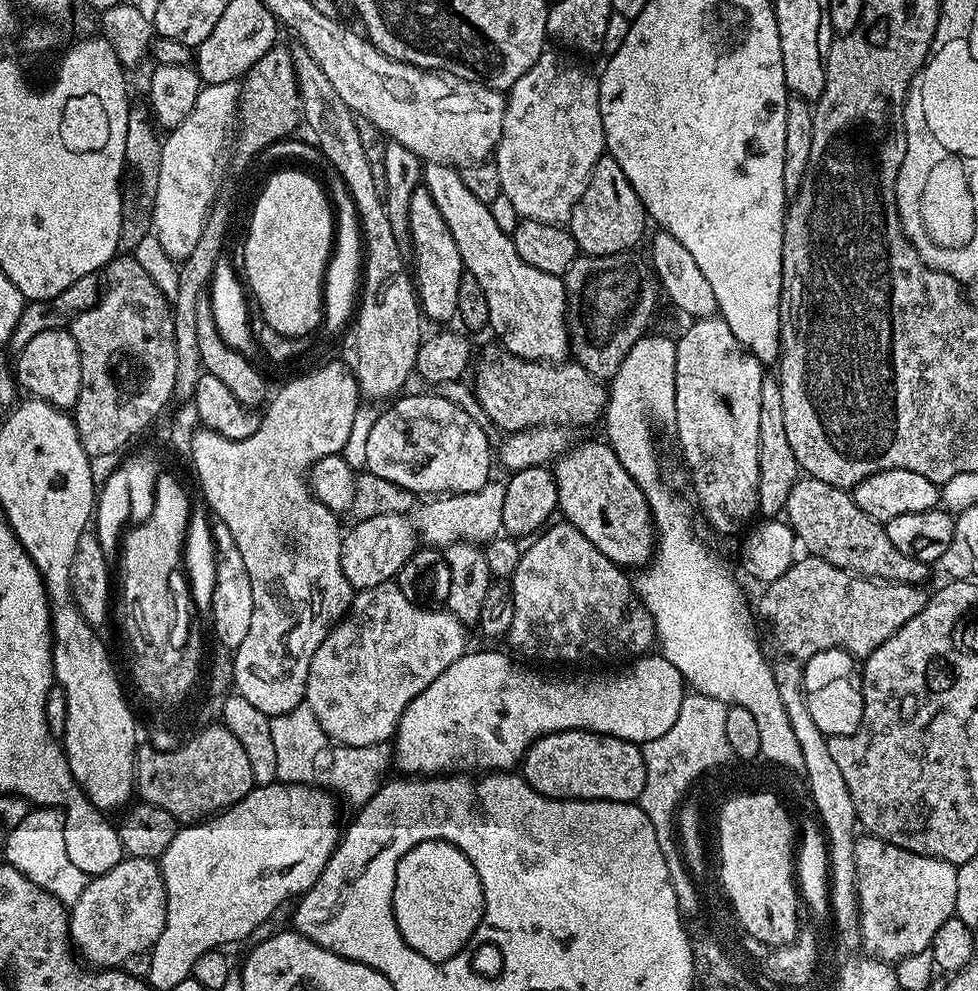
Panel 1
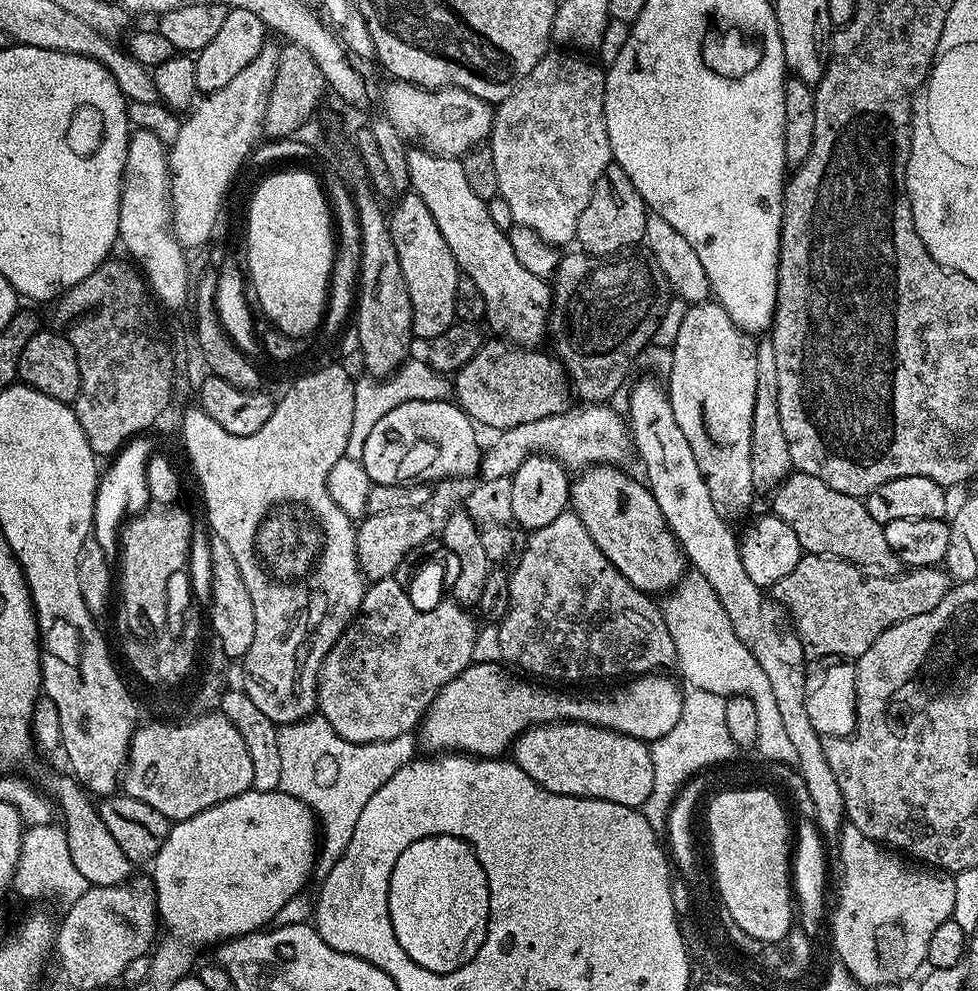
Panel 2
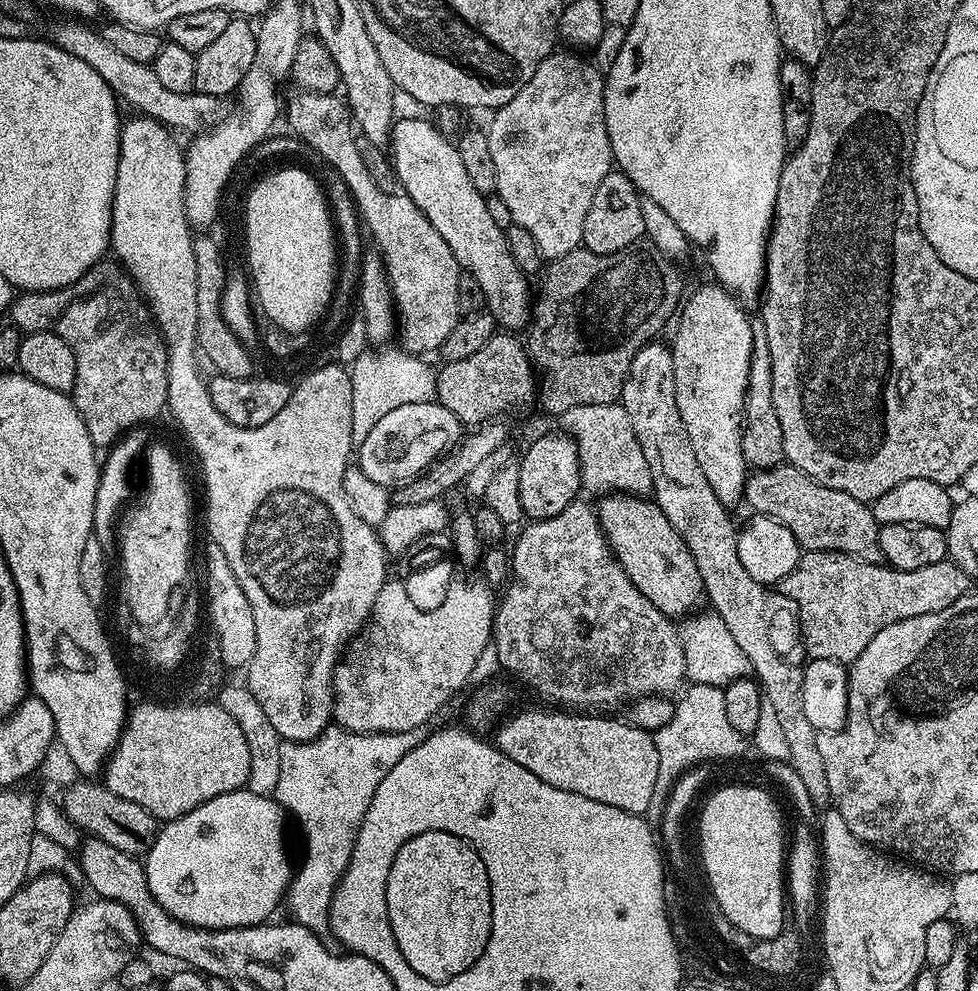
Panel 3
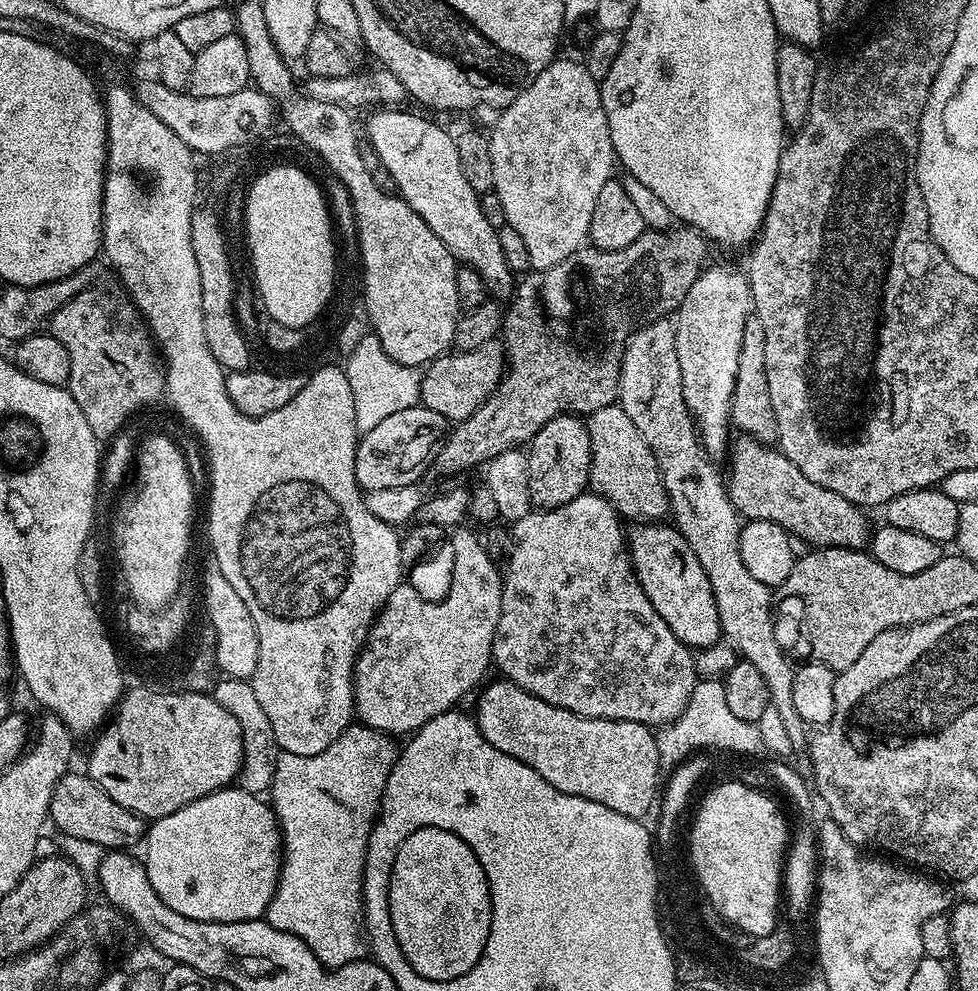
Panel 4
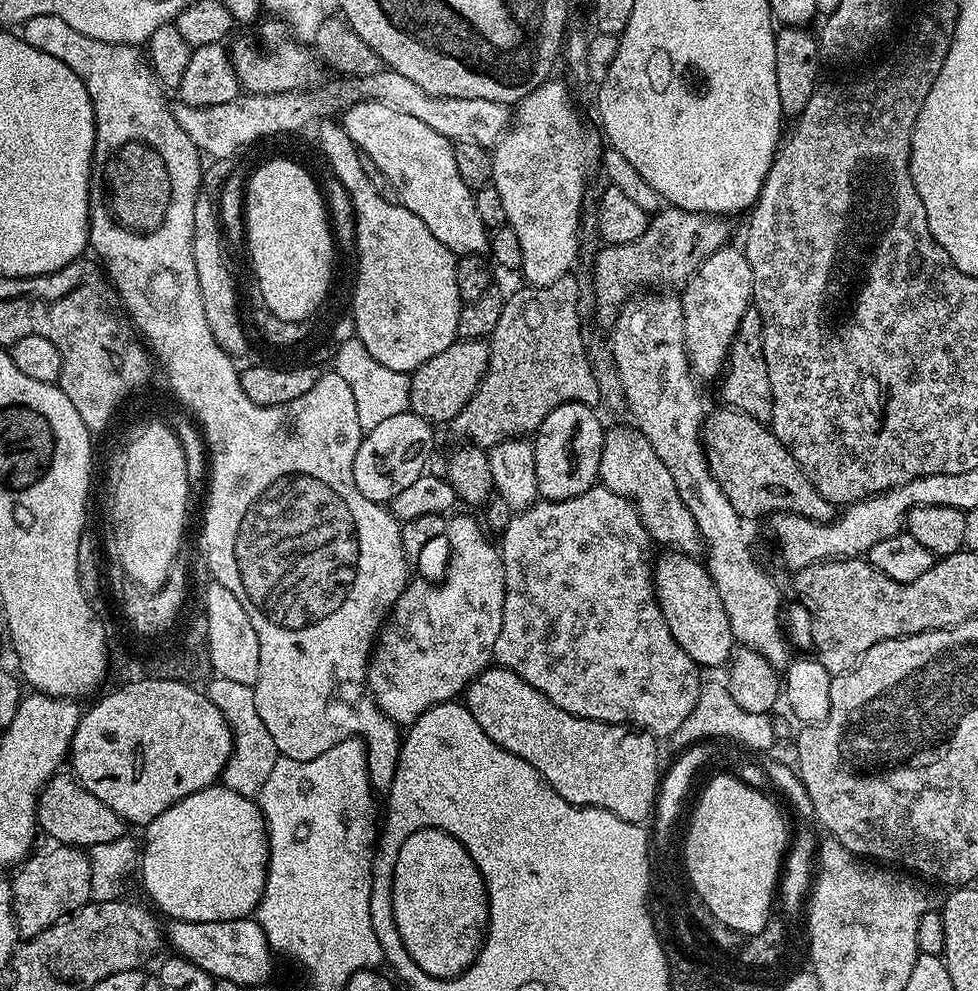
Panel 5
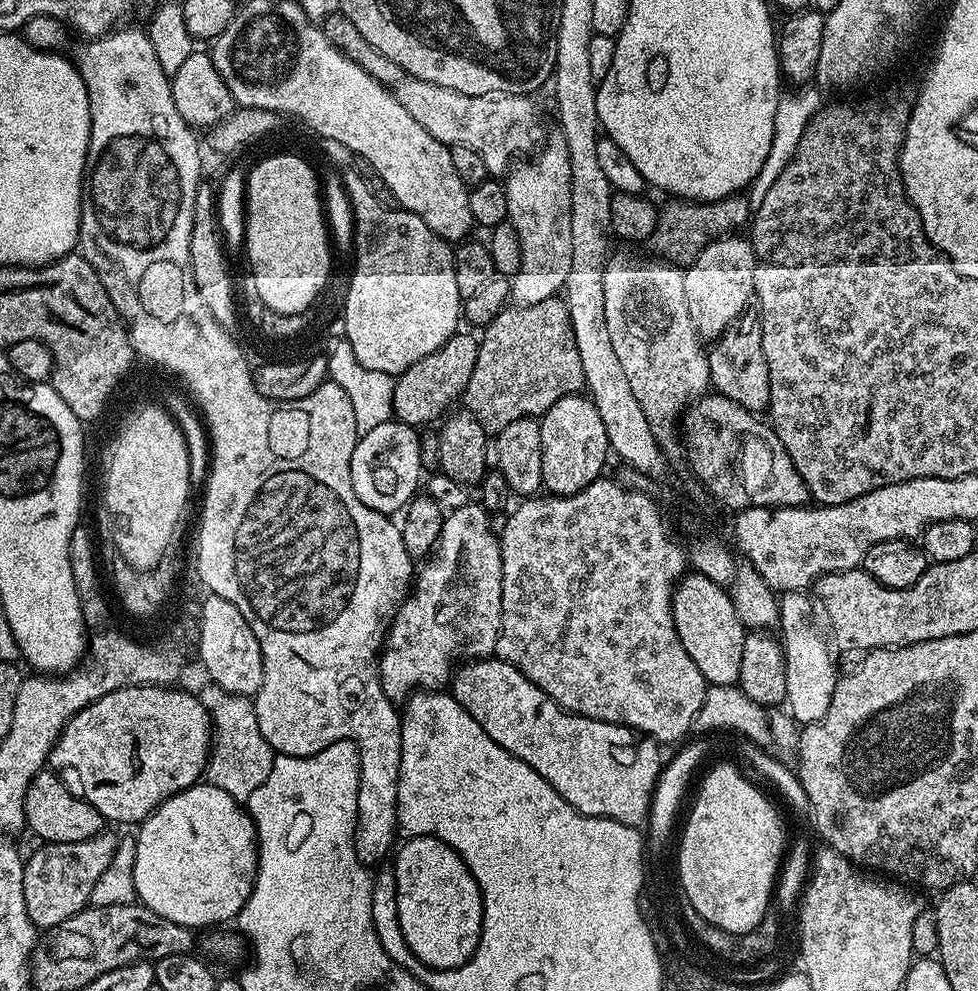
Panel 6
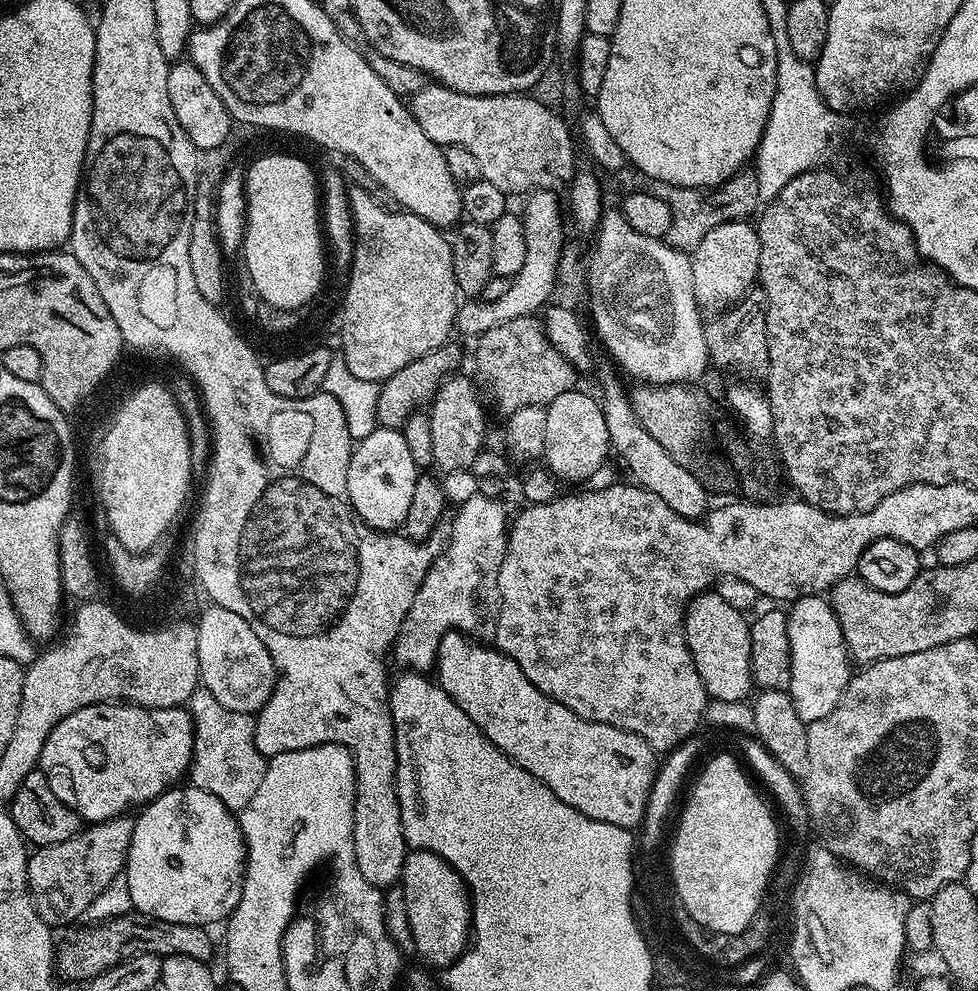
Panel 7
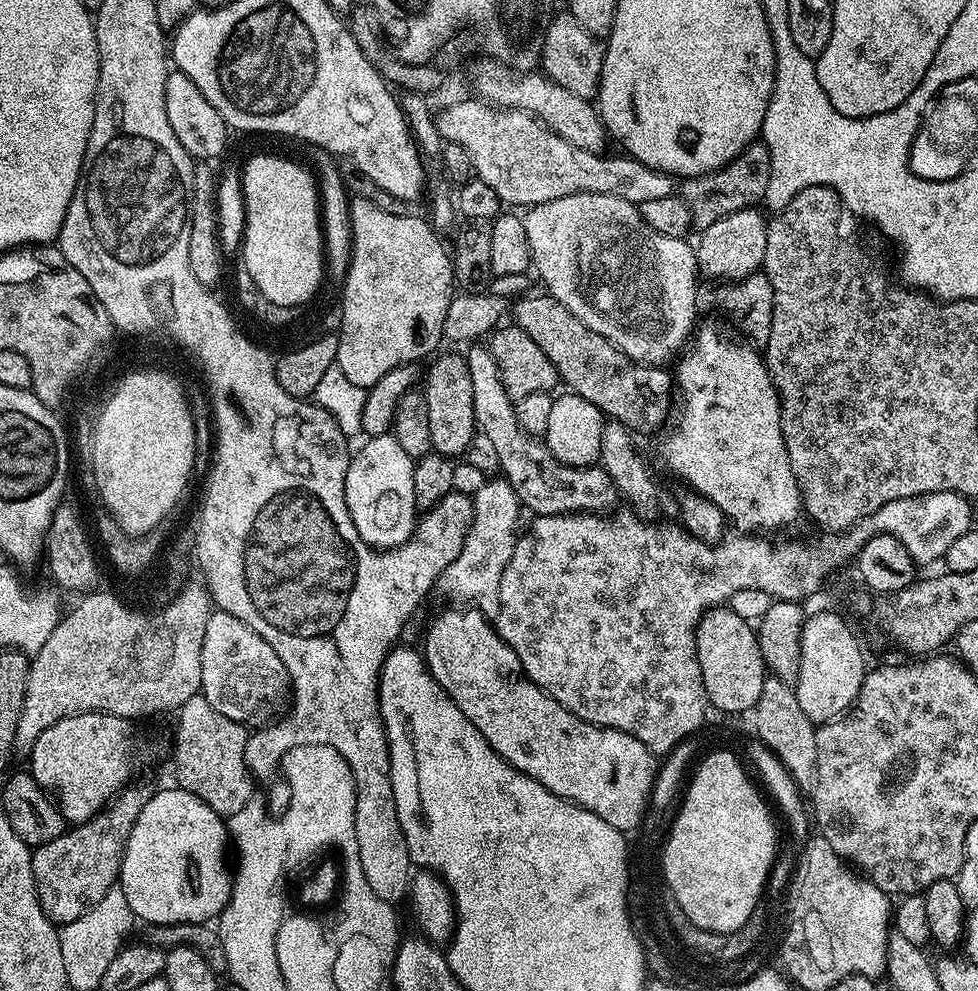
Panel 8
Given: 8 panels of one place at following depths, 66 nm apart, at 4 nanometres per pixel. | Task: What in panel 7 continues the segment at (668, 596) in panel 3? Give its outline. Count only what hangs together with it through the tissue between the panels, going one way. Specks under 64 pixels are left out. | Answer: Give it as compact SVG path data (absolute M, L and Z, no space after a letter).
M709 590L695 596L688 604L684 613L684 632L694 666L709 697L728 702L747 701L754 692L749 617L734 610L730 602L720 597L719 591Z

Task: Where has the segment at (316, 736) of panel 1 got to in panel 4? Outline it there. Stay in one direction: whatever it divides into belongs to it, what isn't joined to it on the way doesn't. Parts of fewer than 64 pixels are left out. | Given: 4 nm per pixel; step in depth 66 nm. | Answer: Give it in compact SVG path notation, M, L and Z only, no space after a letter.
M353 723L337 740L330 742L322 754L290 754L280 752L276 757L276 769L270 789L270 807L276 813L276 823L280 826L282 837L282 863L280 865L280 877L276 883L276 893L270 902L266 913L268 923L275 926L278 930L294 934L310 946L310 950L316 957L324 963L325 968L331 970L340 968L347 964L349 960L363 960L366 956L366 937L364 935L364 859L368 849L368 839L372 833L372 826L376 822L380 811L380 799L384 793L384 787L388 781L390 770L394 766L398 755L398 744L391 735L376 731L375 728L365 728L363 724Z

